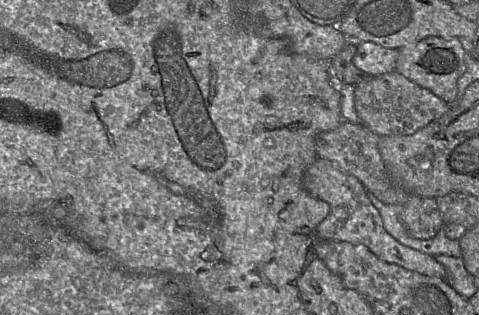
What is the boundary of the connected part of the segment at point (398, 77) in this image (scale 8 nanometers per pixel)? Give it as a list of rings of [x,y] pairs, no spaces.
[[[398,71],[370,76],[354,85],[354,105],[360,122],[378,135],[410,135],[442,116],[450,104]]]

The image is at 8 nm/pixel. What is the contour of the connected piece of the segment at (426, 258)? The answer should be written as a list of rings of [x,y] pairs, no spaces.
[[[318,157],[306,170],[303,187],[311,196],[330,205],[330,213],[316,228],[319,239],[364,245],[385,262],[397,264],[426,276],[445,279],[445,267],[432,255],[402,244],[385,230],[379,211],[371,202],[367,190],[355,176],[347,174],[331,161]]]

